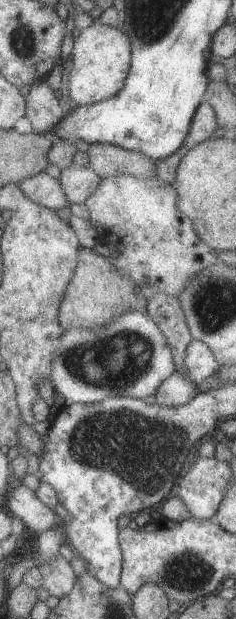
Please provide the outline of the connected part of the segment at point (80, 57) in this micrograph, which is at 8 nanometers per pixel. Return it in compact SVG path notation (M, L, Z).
M94 23L80 31L69 62L69 96L78 105L92 105L116 97L132 71L132 43L121 27Z

